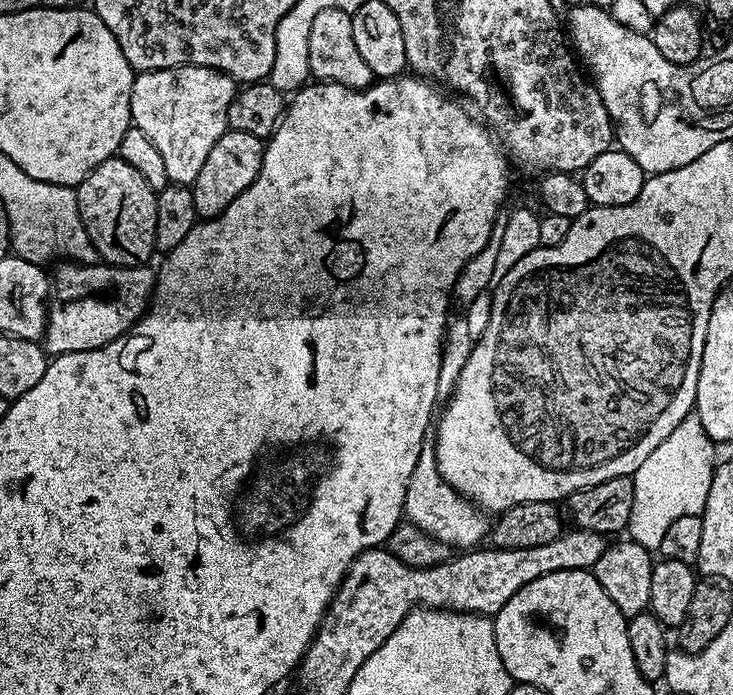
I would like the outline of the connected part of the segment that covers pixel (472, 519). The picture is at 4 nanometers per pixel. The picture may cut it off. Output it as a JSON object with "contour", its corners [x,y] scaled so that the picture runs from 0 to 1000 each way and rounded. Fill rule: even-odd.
{"contour":[[[589,624],[577,630],[570,666],[565,671],[565,681],[555,699],[551,735],[558,753],[613,787],[621,788],[622,786],[621,790],[625,791],[641,791],[651,787],[666,765],[662,738],[603,688],[602,679],[596,673],[595,630]]]}

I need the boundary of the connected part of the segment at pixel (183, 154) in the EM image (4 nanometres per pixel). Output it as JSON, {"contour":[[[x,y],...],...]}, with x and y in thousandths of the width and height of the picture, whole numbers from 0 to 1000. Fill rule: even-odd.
{"contour":[[[255,92],[247,98],[222,98],[221,101],[210,101],[209,104],[194,104],[181,114],[180,128],[177,129],[180,178],[188,187],[194,187],[194,193],[199,193],[199,199],[205,199],[205,204],[210,204],[211,213],[221,220],[221,233],[226,237],[226,256],[232,265],[255,265],[259,268],[265,262],[265,256],[270,256],[270,245],[276,245],[276,233],[281,233],[281,222],[286,222],[286,210],[292,210],[292,204],[297,204],[297,199],[303,199],[303,193],[312,188],[311,154],[318,141],[322,140],[323,131],[323,117],[318,115],[307,104],[299,104],[291,98],[265,95],[263,92]]]}

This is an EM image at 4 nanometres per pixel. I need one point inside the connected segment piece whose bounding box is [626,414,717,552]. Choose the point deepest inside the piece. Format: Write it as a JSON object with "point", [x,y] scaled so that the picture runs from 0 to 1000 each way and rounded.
{"point":[920,694]}

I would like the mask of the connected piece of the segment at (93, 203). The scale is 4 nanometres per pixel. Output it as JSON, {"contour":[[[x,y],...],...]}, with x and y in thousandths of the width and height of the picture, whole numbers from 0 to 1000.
{"contour":[[[162,222],[151,224],[139,239],[130,242],[111,265],[102,266],[106,308],[112,314],[112,325],[117,325],[117,337],[123,337],[123,348],[128,348],[132,370],[141,378],[157,380],[160,386],[190,386],[203,378],[202,373],[213,363],[210,325],[216,314],[213,301],[213,275],[199,263],[199,256],[177,239]]]}

